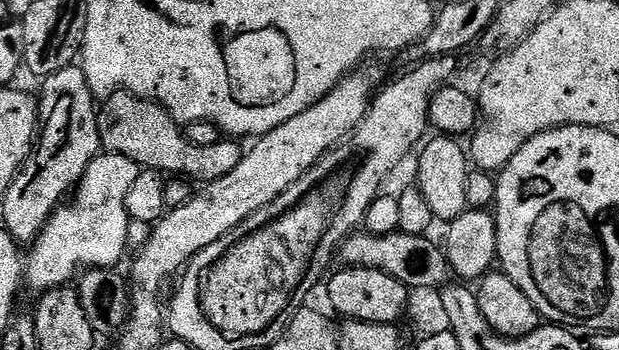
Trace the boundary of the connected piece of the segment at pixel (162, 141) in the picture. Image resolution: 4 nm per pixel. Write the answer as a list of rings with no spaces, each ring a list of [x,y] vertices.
[[[114,91],[104,98],[97,114],[102,150],[107,153],[123,155],[127,159],[134,161],[136,165],[141,166],[142,170],[156,169],[162,175],[186,173],[187,176],[201,181],[197,183],[218,181],[223,179],[223,175],[231,175],[231,171],[235,171],[235,167],[239,167],[243,156],[243,149],[237,146],[240,144],[229,143],[233,145],[228,145],[228,143],[222,143],[220,145],[212,145],[211,147],[199,147],[195,143],[191,143],[188,137],[185,136],[182,126],[173,117],[172,112],[166,106],[164,109],[163,106],[156,105],[153,101],[156,100],[146,99],[144,96],[124,91]]]

